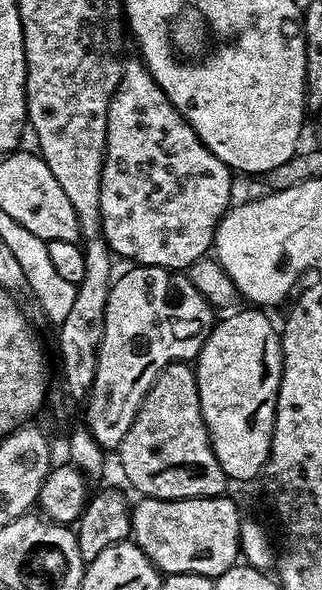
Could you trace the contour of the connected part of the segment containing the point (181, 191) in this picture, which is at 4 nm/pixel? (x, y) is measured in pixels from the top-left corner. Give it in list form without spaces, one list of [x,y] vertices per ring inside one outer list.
[[[129,59],[124,66],[124,73],[120,79],[118,90],[110,102],[108,111],[108,141],[104,151],[104,165],[102,166],[102,178],[100,179],[100,231],[108,247],[117,257],[125,256],[126,259],[135,261],[137,265],[149,268],[171,268],[173,270],[186,270],[196,260],[203,260],[209,255],[216,238],[216,228],[220,224],[225,212],[233,203],[232,176],[233,169],[227,168],[212,151],[200,141],[198,134],[186,122],[186,118],[173,106],[170,98],[158,86],[158,82],[150,74],[150,70],[144,65],[143,59]]]

